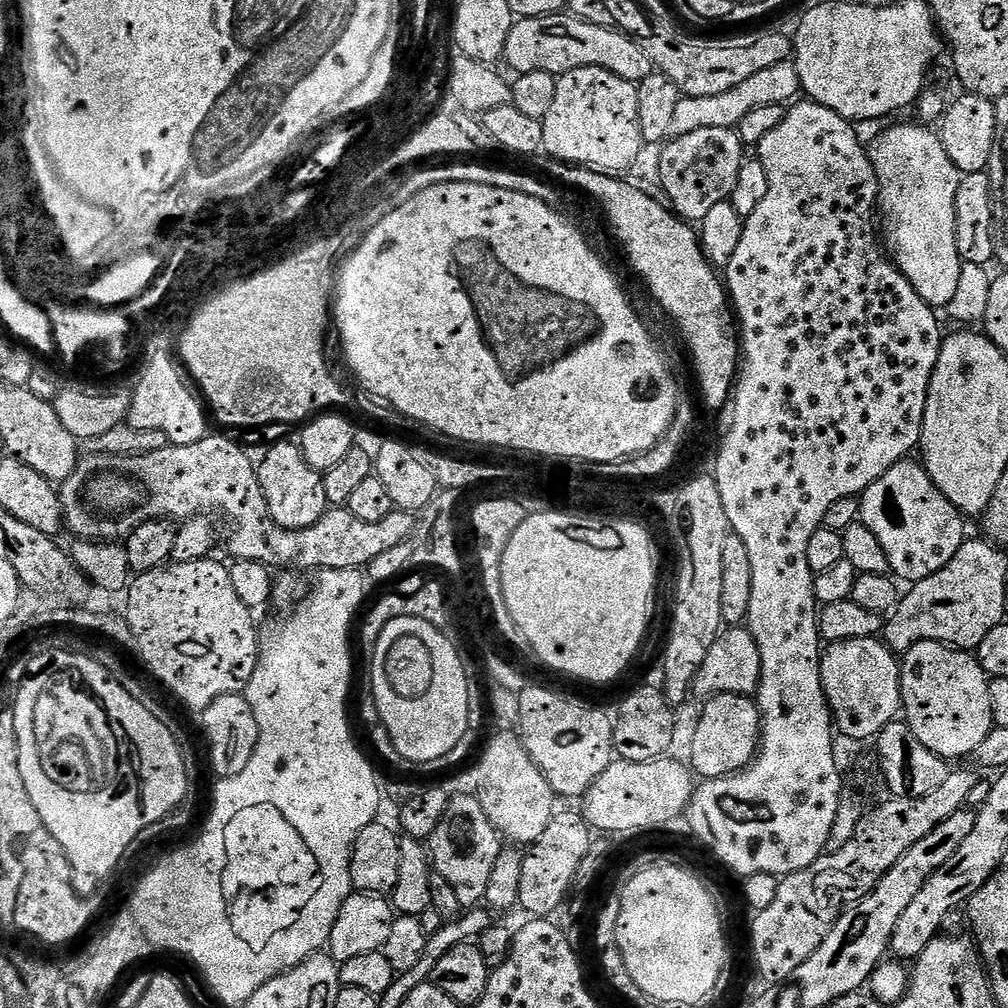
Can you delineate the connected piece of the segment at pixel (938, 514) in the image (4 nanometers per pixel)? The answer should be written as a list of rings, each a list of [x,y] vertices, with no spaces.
[[[912,458],[890,466],[878,482],[862,493],[859,523],[870,526],[878,537],[882,550],[886,550],[891,575],[907,582],[930,578],[930,574],[942,570],[942,566],[958,554],[966,539],[965,517],[946,498],[946,494],[934,486],[923,463],[916,461],[915,464]]]

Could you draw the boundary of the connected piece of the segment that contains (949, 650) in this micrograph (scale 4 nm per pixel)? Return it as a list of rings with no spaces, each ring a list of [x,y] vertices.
[[[923,640],[915,644],[909,652],[903,653],[900,666],[902,682],[902,705],[906,723],[913,734],[926,746],[926,750],[934,750],[934,754],[955,762],[959,756],[971,757],[982,746],[982,738],[990,734],[994,727],[990,710],[990,677],[982,670],[979,660],[967,651],[939,644],[933,640]]]

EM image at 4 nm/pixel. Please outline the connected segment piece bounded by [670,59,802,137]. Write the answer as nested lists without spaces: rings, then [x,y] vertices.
[[[791,59],[774,62],[774,66],[766,66],[766,70],[758,70],[758,74],[746,78],[746,82],[738,82],[734,90],[726,90],[726,94],[710,94],[710,98],[681,95],[675,107],[674,118],[671,119],[670,132],[675,137],[690,134],[690,130],[703,128],[736,128],[742,122],[742,118],[746,118],[746,114],[754,110],[762,110],[762,106],[791,105],[801,92],[795,63]]]

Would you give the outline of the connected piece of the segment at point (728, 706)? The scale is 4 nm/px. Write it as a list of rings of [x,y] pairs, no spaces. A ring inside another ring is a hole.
[[[719,692],[717,696],[707,697],[703,701],[704,709],[700,712],[700,721],[692,732],[692,760],[691,767],[697,777],[713,780],[719,776],[733,776],[742,768],[752,763],[760,746],[762,731],[762,713],[756,707],[755,699],[741,696],[738,692]]]

